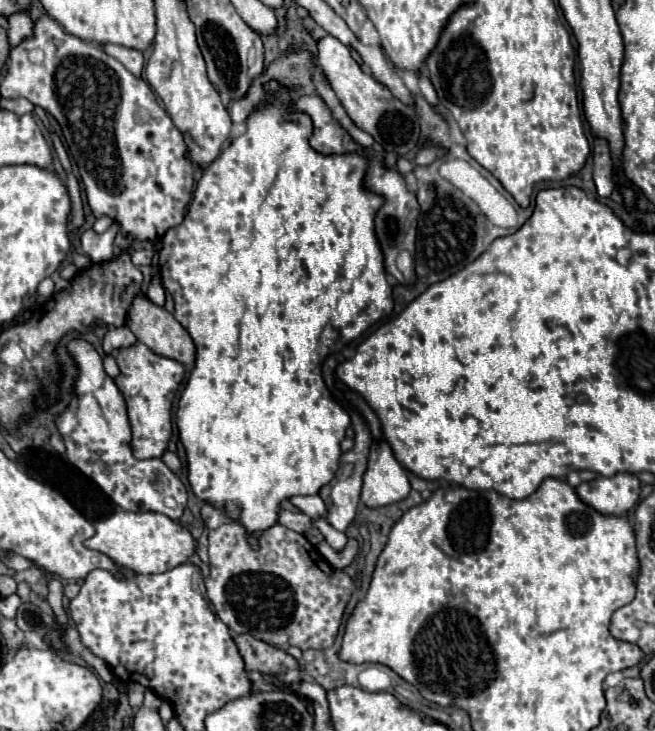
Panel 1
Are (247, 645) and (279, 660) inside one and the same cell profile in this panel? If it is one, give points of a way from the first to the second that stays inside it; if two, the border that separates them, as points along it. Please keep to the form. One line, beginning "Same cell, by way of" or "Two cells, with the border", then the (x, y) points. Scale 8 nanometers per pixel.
Same cell, by way of (253, 662), (269, 665)

